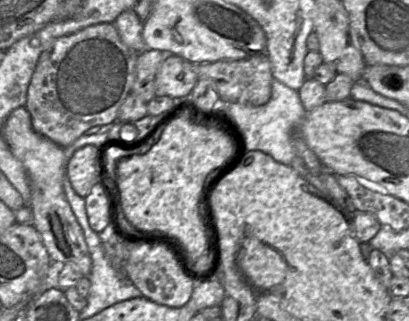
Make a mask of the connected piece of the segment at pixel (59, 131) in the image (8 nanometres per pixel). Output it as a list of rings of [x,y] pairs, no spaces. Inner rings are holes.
[[[114,23],[91,25],[57,39],[41,53],[28,86],[24,107],[30,113],[33,129],[65,148],[89,128],[116,122],[118,110],[132,89],[137,54],[122,42]]]

